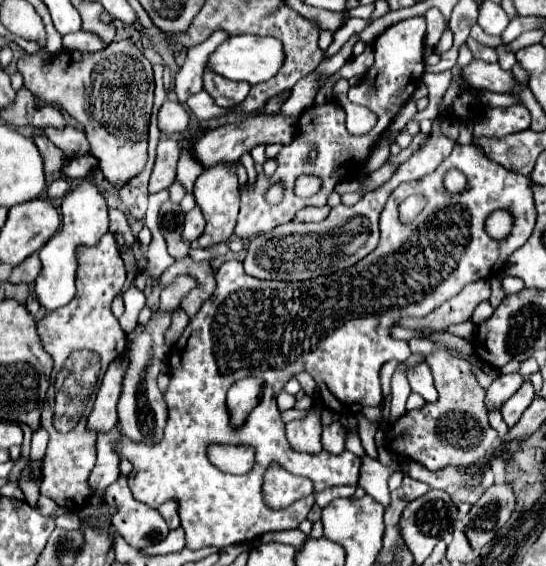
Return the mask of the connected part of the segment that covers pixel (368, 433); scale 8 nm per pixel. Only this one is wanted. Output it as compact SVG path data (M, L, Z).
M356 415L356 419L358 419L358 427L360 427L358 435L362 439L362 447L364 447L366 455L372 457L372 459L378 459L378 449L374 445L374 433L378 431L378 427L372 425L372 423L368 423L362 415Z

